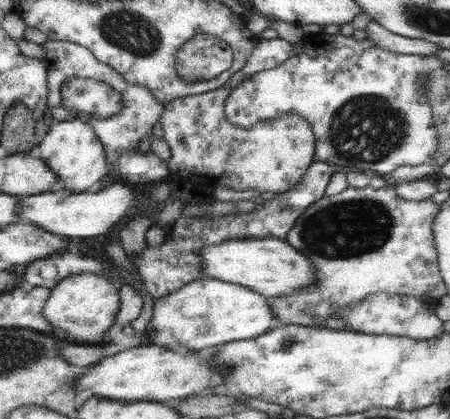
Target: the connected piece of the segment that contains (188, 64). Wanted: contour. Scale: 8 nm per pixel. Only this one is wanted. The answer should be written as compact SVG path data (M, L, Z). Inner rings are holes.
M198 33L176 51L176 75L182 81L206 83L232 65L232 49L220 37Z

